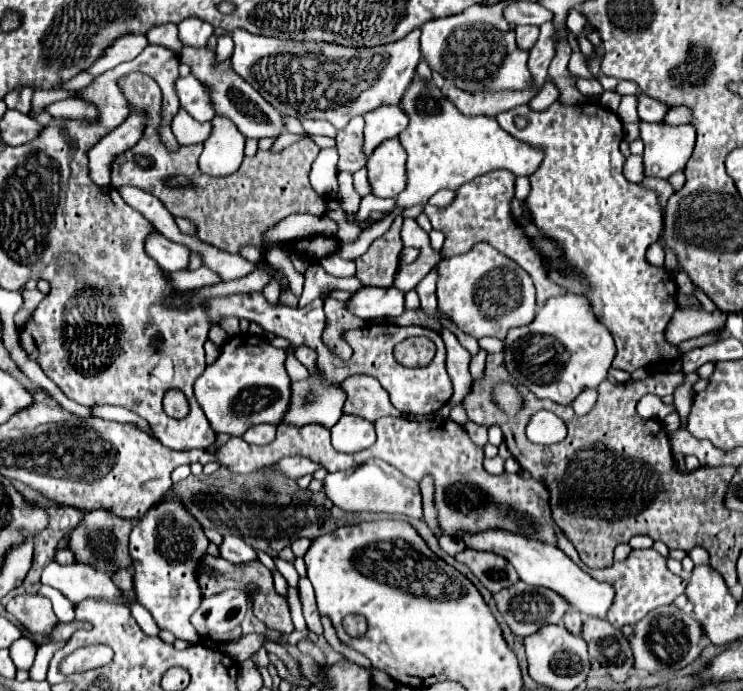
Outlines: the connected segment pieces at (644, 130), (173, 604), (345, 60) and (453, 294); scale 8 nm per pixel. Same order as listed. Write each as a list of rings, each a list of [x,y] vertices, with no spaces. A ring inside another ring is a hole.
[[[640,122],[640,138],[644,142],[644,168],[646,176],[658,176],[668,178],[676,170],[682,170],[692,156],[694,144],[696,144],[696,128],[692,124],[680,124],[670,126],[666,122]]]
[[[170,494],[154,504],[130,532],[130,558],[138,602],[150,610],[162,630],[170,630],[176,638],[192,644],[200,642],[200,636],[190,622],[202,602],[196,570],[200,560],[206,556],[208,544],[210,540],[206,538],[202,524],[186,510],[182,498]]]
[[[420,28],[406,34],[402,40],[392,44],[372,46],[372,48],[352,48],[330,42],[314,42],[314,40],[282,40],[282,38],[266,38],[256,36],[246,30],[234,30],[234,56],[232,68],[238,76],[242,76],[248,84],[252,84],[278,112],[294,116],[294,118],[318,118],[332,122],[338,130],[344,128],[354,116],[366,114],[382,104],[398,104],[412,84],[416,76],[416,66],[422,58],[420,54]]]
[[[488,242],[474,244],[466,254],[440,260],[438,272],[438,308],[474,338],[494,336],[502,340],[510,328],[526,326],[536,316],[536,288],[532,278]]]

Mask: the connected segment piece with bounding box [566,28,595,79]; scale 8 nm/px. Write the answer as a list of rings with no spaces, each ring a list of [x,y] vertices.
[[[568,28],[566,29],[566,31],[568,34],[569,44],[572,48],[571,57],[568,65],[570,72],[572,72],[572,75],[576,78],[594,79],[595,77],[590,72],[588,64],[583,58],[577,40]]]

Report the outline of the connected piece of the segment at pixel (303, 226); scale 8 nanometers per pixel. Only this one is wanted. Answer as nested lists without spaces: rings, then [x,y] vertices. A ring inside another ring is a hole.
[[[292,214],[278,222],[266,234],[268,244],[290,242],[298,238],[312,238],[312,236],[336,236],[338,224],[328,216],[312,216],[312,214]]]

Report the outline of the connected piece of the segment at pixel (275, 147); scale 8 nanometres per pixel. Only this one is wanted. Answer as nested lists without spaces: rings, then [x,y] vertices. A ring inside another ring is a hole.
[[[284,132],[276,139],[276,141],[271,147],[271,150],[272,152],[279,152],[283,148],[289,146],[290,144],[293,144],[294,142],[298,141],[303,137],[305,136]]]

